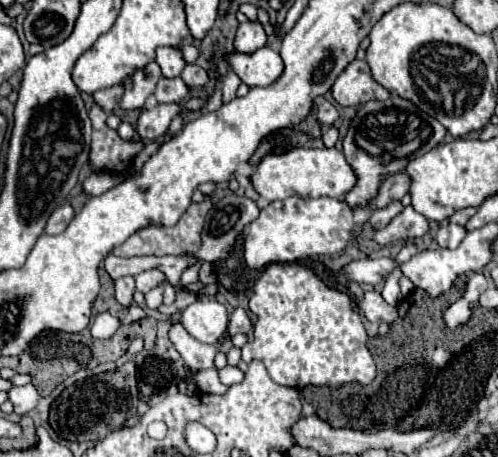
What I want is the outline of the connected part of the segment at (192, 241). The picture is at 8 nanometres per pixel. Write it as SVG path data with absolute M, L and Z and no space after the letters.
M204 196L202 202L192 202L186 210L186 214L178 220L178 224L174 226L160 226L160 224L148 224L144 228L140 228L138 232L134 232L124 244L116 246L112 250L112 254L116 256L124 256L124 258L130 258L130 256L194 256L200 246L202 246L202 226L204 226L204 220L206 220L206 214L208 210L212 208L212 196Z

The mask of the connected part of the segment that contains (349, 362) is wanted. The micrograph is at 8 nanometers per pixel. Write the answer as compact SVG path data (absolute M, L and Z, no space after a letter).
M270 264L256 282L248 306L256 316L254 339L241 348L241 359L246 363L253 358L262 360L276 384L290 388L304 388L308 384L336 387L353 382L369 385L376 377L375 362L366 348L368 336L358 310L352 306L352 298L328 288L312 270L294 264Z

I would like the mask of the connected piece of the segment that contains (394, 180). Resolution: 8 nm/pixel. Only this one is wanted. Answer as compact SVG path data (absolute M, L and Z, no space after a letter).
M406 172L388 176L382 182L380 190L378 190L378 204L376 204L376 208L382 208L382 206L386 206L392 200L400 200L408 190L410 190L410 176Z

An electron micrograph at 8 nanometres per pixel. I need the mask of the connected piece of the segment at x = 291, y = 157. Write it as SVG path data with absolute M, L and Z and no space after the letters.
M297 147L284 154L268 154L260 160L256 166L252 178L250 178L254 190L266 198L268 202L274 200L284 200L288 196L302 196L302 198L320 198L320 196L330 196L330 198L342 198L346 190L350 190L356 182L354 172L346 164L344 156L336 148L316 148Z

